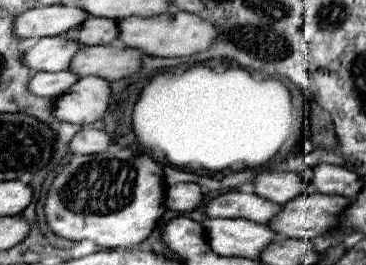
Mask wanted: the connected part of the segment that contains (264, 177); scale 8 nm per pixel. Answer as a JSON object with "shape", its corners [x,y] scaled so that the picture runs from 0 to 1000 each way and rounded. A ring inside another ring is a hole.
{"shape":[[[708,645],[691,675],[697,736],[713,736],[719,751],[735,751],[757,774],[784,766],[790,751],[806,751],[828,721],[839,721],[844,691],[828,683],[817,653],[784,653],[784,645]]]}

